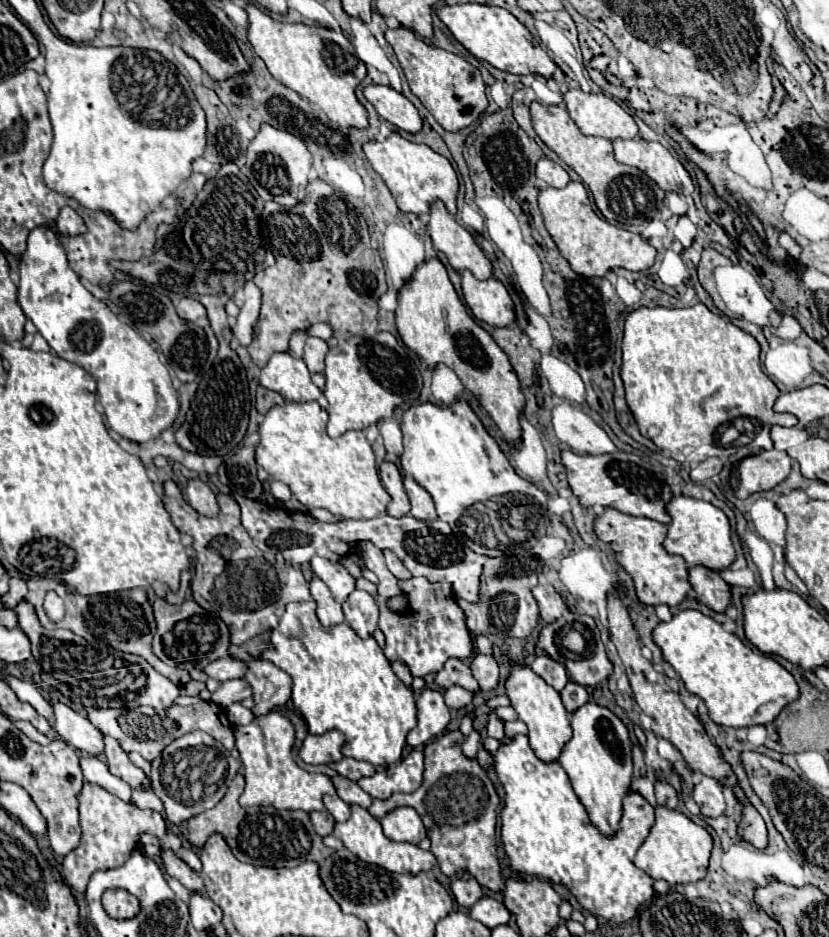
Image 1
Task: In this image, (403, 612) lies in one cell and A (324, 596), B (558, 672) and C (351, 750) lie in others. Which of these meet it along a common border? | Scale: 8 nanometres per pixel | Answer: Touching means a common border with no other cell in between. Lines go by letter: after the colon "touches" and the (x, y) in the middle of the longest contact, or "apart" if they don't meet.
A: apart
B: apart
C: touches (385, 655)

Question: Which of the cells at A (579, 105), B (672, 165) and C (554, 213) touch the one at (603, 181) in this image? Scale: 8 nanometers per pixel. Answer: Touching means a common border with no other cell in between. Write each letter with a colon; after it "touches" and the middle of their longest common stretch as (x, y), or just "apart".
A: touches (581, 130)
B: touches (635, 168)
C: touches (614, 222)

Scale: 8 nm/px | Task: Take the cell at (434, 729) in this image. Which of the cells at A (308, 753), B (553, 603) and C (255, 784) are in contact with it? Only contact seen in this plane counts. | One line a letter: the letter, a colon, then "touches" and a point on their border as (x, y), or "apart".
A: apart
B: apart
C: apart

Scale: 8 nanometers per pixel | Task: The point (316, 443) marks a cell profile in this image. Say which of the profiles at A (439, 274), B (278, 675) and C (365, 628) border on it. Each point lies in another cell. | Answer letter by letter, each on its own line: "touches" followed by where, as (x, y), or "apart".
A: apart
B: apart
C: apart

